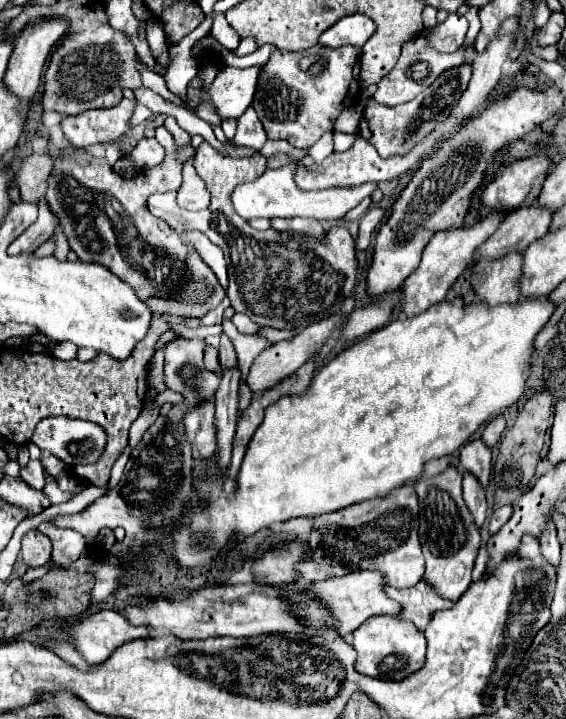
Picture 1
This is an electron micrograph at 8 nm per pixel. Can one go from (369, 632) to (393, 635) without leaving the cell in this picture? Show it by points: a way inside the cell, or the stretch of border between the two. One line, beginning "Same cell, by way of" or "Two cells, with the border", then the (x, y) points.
Same cell, by way of (382, 628)

